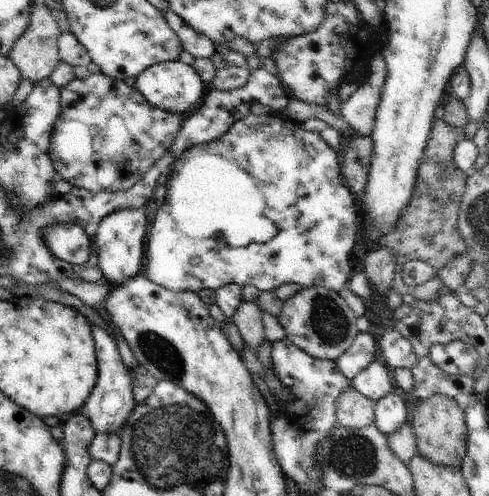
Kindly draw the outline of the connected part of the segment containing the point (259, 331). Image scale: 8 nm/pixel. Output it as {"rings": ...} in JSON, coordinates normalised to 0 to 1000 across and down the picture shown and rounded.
{"rings":[[[495,607],[483,623],[474,649],[487,659],[499,692],[526,714],[528,698],[542,681],[536,649],[538,629],[526,607]]]}

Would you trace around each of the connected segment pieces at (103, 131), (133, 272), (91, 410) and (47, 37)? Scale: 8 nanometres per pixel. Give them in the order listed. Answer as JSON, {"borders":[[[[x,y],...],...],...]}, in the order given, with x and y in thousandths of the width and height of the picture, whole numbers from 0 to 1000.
{"borders":[[[[209,147],[186,149],[174,159],[153,157],[125,177],[123,218],[125,228],[100,286],[108,337],[117,353],[149,377],[170,377],[194,389],[200,383],[223,389],[266,383],[342,308],[376,254],[368,228],[311,214],[278,175]]],[[[254,421],[241,429],[217,433],[198,460],[192,510],[202,520],[202,542],[221,575],[249,579],[278,560],[294,534],[299,520],[299,456],[303,440],[297,421]]],[[[188,655],[194,708],[200,724],[200,766],[184,798],[162,827],[186,851],[194,875],[233,877],[249,871],[256,851],[274,827],[276,806],[268,758],[252,732],[239,690],[209,659]]],[[[70,4],[63,16],[61,48],[16,109],[29,129],[41,139],[49,159],[63,161],[74,169],[92,157],[100,157],[110,137],[125,127],[121,93],[117,91],[123,71],[125,65],[115,44],[112,24],[98,18],[90,4]]]]}

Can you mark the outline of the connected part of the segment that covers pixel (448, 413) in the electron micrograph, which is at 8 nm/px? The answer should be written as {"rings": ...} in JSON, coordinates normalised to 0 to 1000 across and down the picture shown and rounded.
{"rings":[[[900,792],[861,808],[853,825],[840,855],[849,871],[853,911],[894,938],[941,946],[953,911],[951,827],[941,823],[930,804]]]}

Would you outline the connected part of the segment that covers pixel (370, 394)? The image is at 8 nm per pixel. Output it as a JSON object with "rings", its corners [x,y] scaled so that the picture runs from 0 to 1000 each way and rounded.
{"rings":[[[769,722],[740,750],[718,762],[718,778],[763,808],[798,794],[806,782],[793,746]]]}

